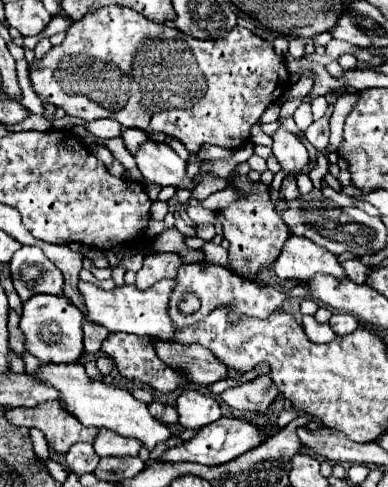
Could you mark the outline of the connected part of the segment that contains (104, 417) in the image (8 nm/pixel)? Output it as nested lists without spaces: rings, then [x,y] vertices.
[[[40,363],[38,371],[32,373],[32,377],[48,387],[54,387],[60,393],[58,401],[60,401],[62,409],[76,415],[76,419],[82,425],[104,427],[104,429],[112,429],[124,437],[134,437],[134,439],[142,441],[142,445],[146,445],[148,449],[154,449],[154,445],[158,441],[166,441],[172,435],[166,425],[162,425],[160,421],[156,421],[150,415],[150,411],[144,403],[136,401],[126,389],[118,389],[118,387],[106,385],[102,381],[88,379],[88,375],[80,363],[70,363],[70,365]]]

